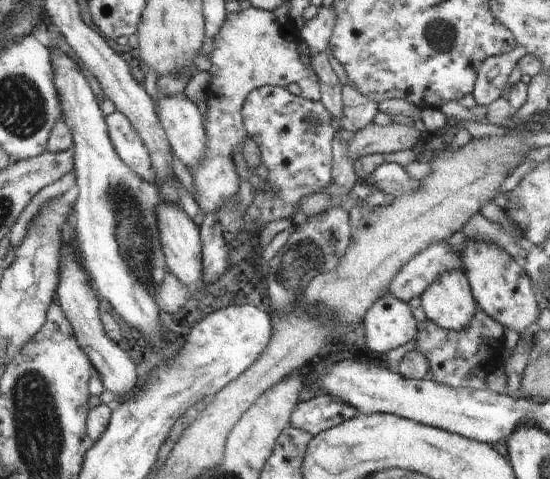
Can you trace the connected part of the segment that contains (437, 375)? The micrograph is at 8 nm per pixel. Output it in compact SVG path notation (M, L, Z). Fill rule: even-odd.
M481 309L473 316L473 322L469 322L457 332L443 330L428 319L420 323L421 330L416 333L417 344L414 350L427 358L429 372L433 374L436 382L450 388L488 389L487 376L504 364L504 361L498 358L501 352L496 352L506 346L501 324L491 320Z

